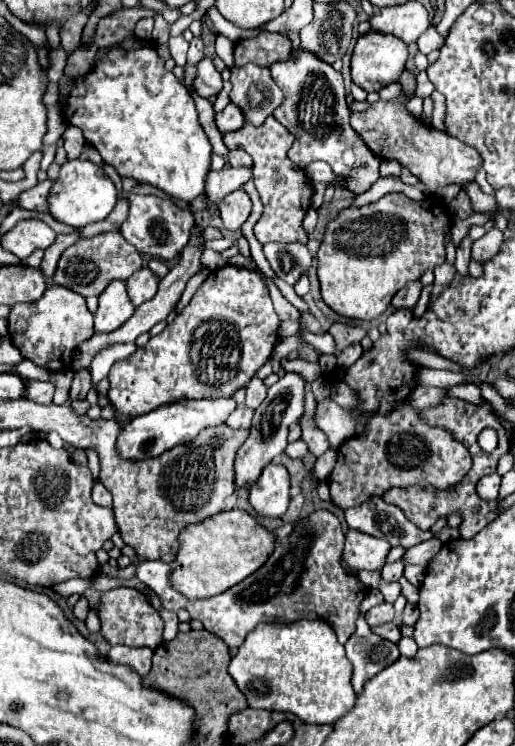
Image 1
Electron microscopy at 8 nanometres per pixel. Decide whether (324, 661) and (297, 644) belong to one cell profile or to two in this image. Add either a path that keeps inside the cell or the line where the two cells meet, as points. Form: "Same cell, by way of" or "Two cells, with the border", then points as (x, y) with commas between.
Same cell, by way of (312, 649)

